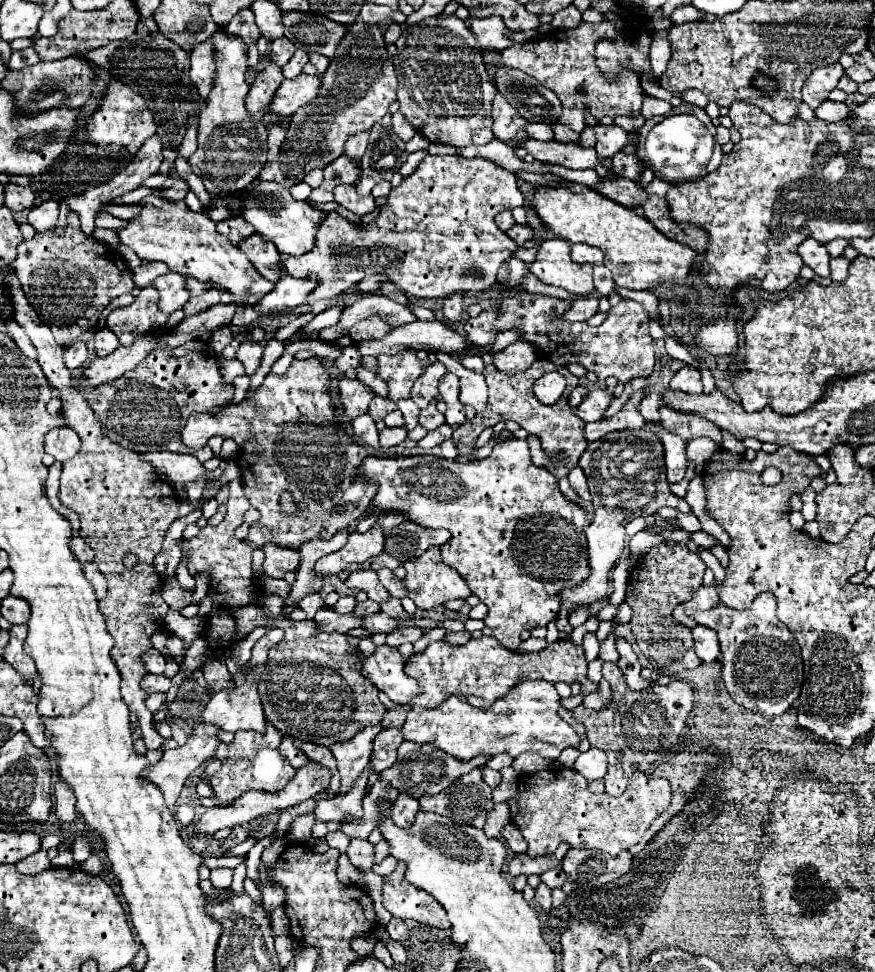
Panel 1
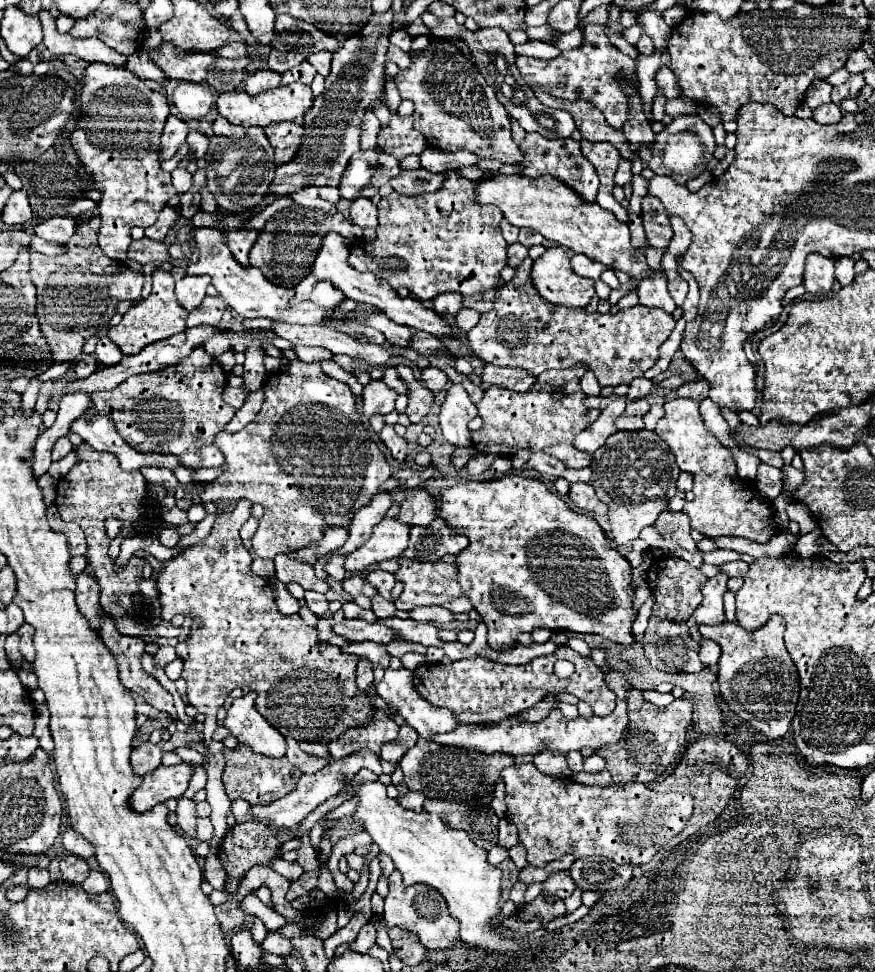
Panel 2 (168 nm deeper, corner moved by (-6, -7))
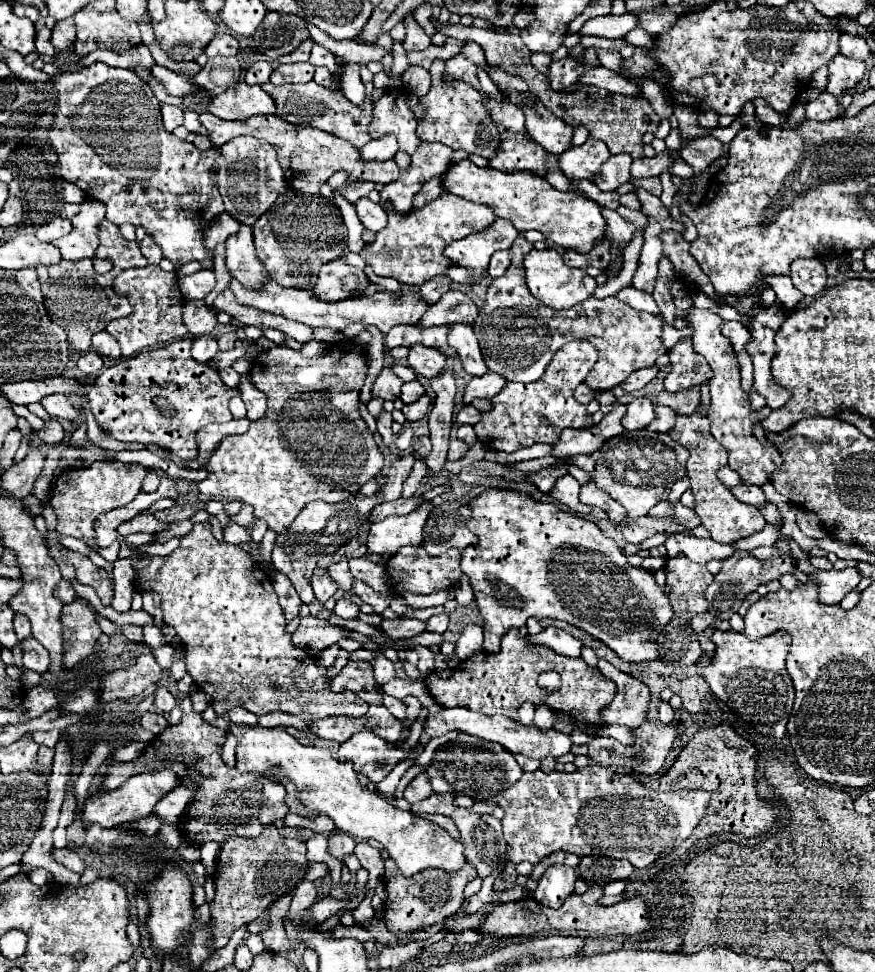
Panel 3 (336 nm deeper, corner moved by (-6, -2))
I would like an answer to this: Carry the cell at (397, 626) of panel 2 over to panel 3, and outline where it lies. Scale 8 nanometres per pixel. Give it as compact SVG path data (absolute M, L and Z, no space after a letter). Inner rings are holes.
M443 612L443 614L439 614L439 616L433 616L433 618L427 620L429 630L435 630L435 632L439 632L439 634L443 634L443 632L447 630L447 624L449 624L449 614L447 614L447 612Z

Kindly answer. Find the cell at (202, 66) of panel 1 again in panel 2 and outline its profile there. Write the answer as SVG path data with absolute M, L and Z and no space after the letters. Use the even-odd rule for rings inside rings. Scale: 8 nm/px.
M303 83L281 85L277 89L263 91L261 95L255 95L255 97L247 95L245 91L225 91L217 97L219 113L231 123L239 123L245 127L249 125L267 127L269 123L277 123L277 121L299 121L311 105L313 105L313 91L309 85L303 85Z

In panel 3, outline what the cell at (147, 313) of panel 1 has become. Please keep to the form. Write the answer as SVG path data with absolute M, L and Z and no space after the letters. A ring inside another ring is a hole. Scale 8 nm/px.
M147 264L145 268L129 268L123 270L115 280L113 280L113 290L117 296L123 296L129 300L133 306L133 314L127 318L117 318L111 320L107 326L107 332L115 336L119 342L123 356L131 358L137 352L159 344L159 342L171 342L171 340L181 340L187 334L187 326L183 324L181 312L183 312L183 294L177 284L177 274L175 272L163 272L159 266Z

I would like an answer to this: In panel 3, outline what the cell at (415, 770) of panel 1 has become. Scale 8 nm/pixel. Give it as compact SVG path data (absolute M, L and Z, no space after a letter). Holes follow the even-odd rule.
M491 742L491 750L465 748L461 752L461 748L457 748L457 752L451 752L451 758L445 758L441 762L431 762L425 772L431 776L431 784L433 784L435 792L465 794L471 798L493 798L497 792L505 790L507 786L513 786L523 776L523 770L517 764L515 756L493 742ZM447 762L449 764L453 762L453 764L449 766Z

